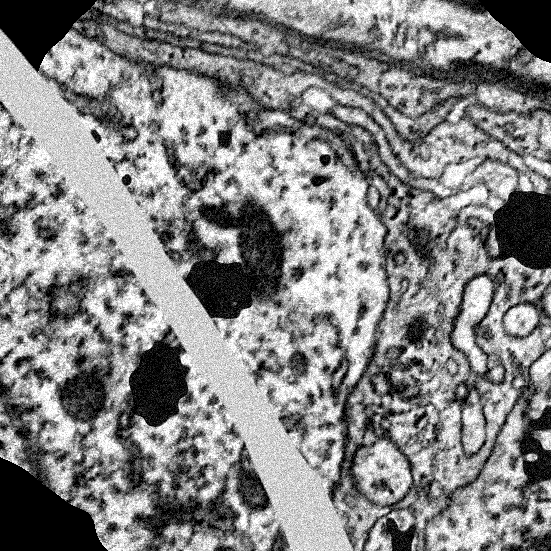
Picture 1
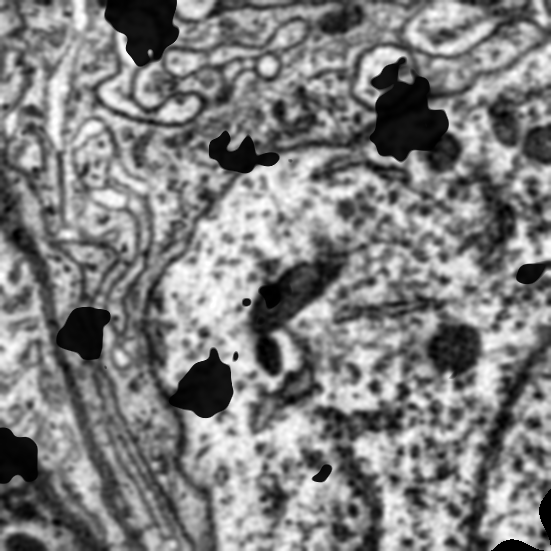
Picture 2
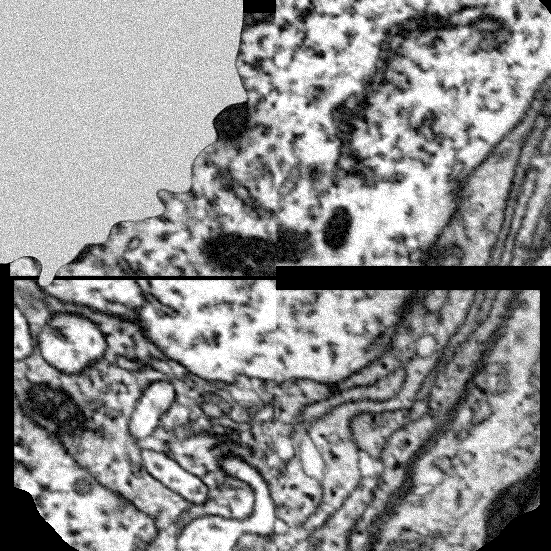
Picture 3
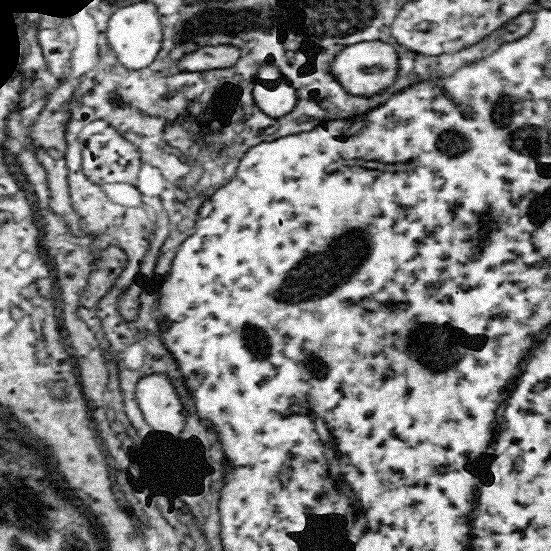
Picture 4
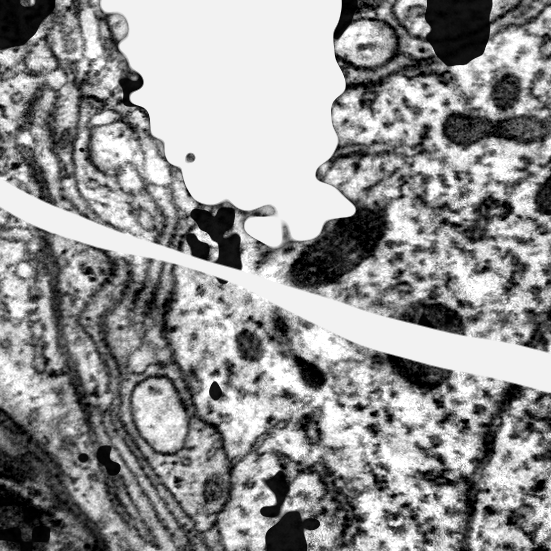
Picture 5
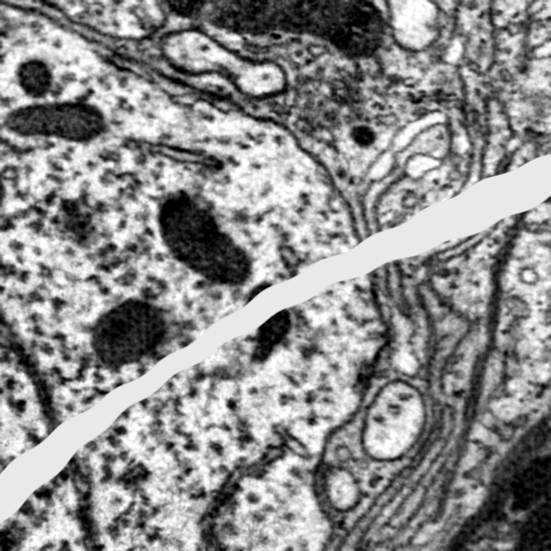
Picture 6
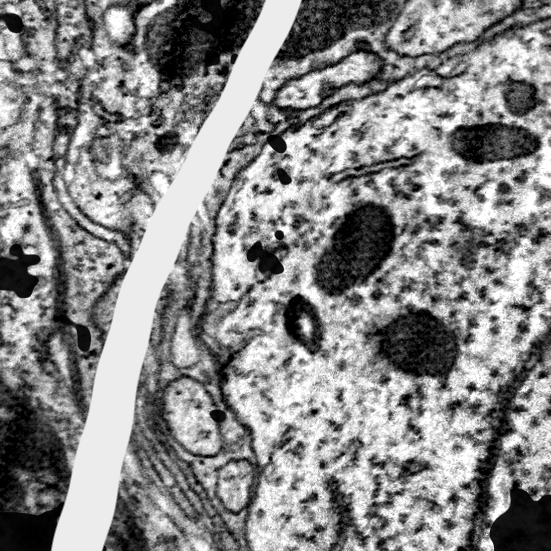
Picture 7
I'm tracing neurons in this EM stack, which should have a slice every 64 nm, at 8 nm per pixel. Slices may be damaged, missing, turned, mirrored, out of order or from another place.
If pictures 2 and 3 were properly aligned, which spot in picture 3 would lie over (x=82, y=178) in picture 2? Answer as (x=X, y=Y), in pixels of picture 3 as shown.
(x=321, y=499)

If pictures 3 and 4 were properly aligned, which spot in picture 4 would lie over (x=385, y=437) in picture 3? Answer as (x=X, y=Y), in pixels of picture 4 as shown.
(x=85, y=266)

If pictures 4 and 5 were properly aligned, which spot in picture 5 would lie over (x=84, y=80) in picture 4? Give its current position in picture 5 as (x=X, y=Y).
(x=87, y=71)

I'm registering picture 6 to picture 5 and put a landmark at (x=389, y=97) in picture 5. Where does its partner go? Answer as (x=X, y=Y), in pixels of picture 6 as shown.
(x=160, y=103)

